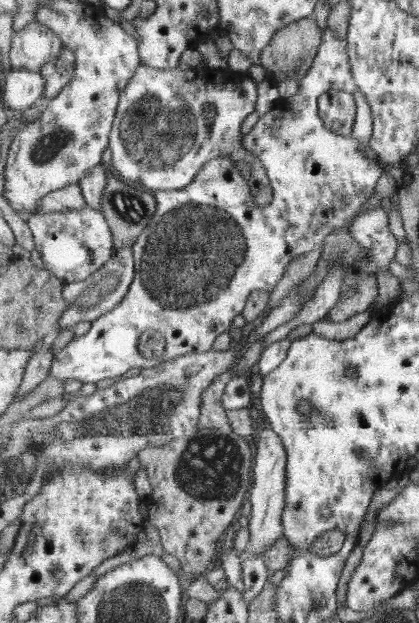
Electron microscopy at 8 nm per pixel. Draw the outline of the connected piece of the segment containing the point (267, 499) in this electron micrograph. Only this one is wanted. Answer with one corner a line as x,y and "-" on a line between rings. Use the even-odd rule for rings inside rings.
268,420
259,422
255,434
258,444
256,445
256,464
253,467
254,483
249,498
252,510
248,525
251,531
251,543
246,553
263,557
264,553
276,543
276,540
284,536
282,514
285,508
289,454
286,452
282,437
272,429

